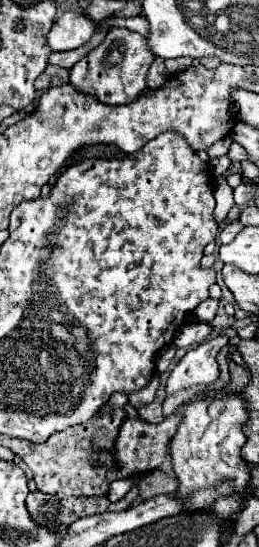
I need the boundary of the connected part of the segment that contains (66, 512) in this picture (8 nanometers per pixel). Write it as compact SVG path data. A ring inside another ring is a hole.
M30 492L26 498L28 512L34 522L44 524L48 528L56 528L58 524L70 526L82 516L104 514L110 506L106 496L90 496L90 498L54 498L44 492Z

